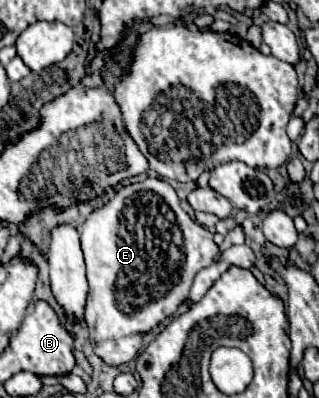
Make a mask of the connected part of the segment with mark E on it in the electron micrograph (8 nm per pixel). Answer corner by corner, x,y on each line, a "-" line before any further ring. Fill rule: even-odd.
146,178
146,180
142,180
142,182
136,182
136,184
130,184
130,186
124,186
124,188
120,188
120,190
118,190
118,192
116,192
116,194
114,194
114,196
112,196
112,198
110,198
110,200
108,200
108,202
106,202
106,204
102,204
102,206
98,206
98,208
94,208
94,210
92,210
92,212
90,212
90,214
88,214
88,218
86,218
86,222
84,222
84,224
82,224
82,228
80,228
80,242
82,242
82,252
84,252
84,260
86,260
86,278
88,278
88,284
90,284
90,290
88,290
88,298
86,298
86,310
84,310
84,316
86,316
86,322
88,322
88,326
90,326
90,342
92,342
92,346
94,346
94,352
96,352
96,354
98,354
98,356
100,356
100,358
102,358
102,360
104,360
104,362
106,362
106,364
110,364
110,366
120,366
120,364
124,364
124,362
130,362
130,360
132,360
132,358
134,358
134,356
136,356
136,354
138,354
138,350
140,350
140,346
142,346
142,336
140,336
140,334
144,334
144,332
148,332
148,330
152,330
152,328
154,328
154,326
158,326
158,324
160,324
160,322
162,322
162,320
166,320
166,318
170,318
170,314
174,314
174,312
176,312
176,310
178,310
178,306
180,306
180,304
182,304
182,302
184,302
184,300
186,300
186,298
188,298
188,290
190,290
190,286
192,286
192,280
194,280
194,276
196,276
196,274
198,274
198,272
200,272
200,270
202,270
202,268
206,268
206,266
210,266
210,264
212,264
212,262
214,262
214,258
216,258
216,256
218,256
218,254
220,254
220,252
218,252
218,246
216,246
216,242
214,242
214,238
212,238
212,234
210,234
210,232
208,232
208,230
206,230
206,228
204,228
204,226
202,226
202,224
198,224
198,222
196,222
196,220
194,220
194,218
190,218
190,214
188,214
188,212
186,212
186,210
184,210
184,208
182,208
182,206
180,206
180,202
178,202
178,196
176,196
176,192
174,192
174,188
172,188
172,186
170,186
170,184
168,184
168,182
166,182
166,180
160,180
160,178
-
128,198
144,198
144,206
142,206
142,202
134,202
134,204
132,204
132,200
128,200

